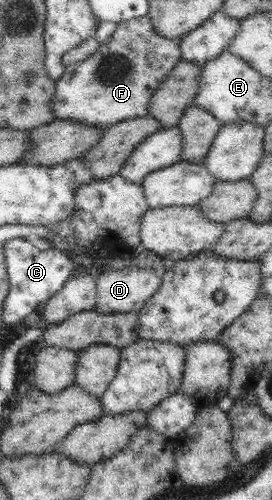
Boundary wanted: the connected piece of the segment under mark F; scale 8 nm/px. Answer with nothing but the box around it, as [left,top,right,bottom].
[55,16,182,129]

